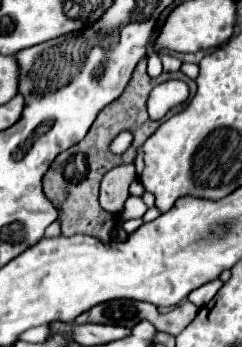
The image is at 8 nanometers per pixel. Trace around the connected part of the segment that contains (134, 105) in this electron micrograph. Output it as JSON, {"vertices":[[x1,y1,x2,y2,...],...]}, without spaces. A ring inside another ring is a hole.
{"vertices":[[139,60,139,64,135,66,135,72,127,84,127,88,123,90,123,96,115,102,111,102,109,106,105,106,97,120,93,122,91,130,87,132,87,136,79,142,79,144,73,144,71,148,67,148,65,152,61,152,53,164,49,166,47,174,43,176,43,192,45,196,51,200,51,204,57,208,59,212,59,222,61,222,61,234,63,236,71,236,71,234,89,234,101,242,111,242,111,230,115,228,115,224,119,222,119,216,115,214,109,214,107,210,103,210,99,206,99,182,101,178,105,176,105,172,109,172,111,168,115,166,121,166,121,164,131,164,135,160,135,154,137,154,137,148,143,146,143,142,157,130,157,126,164,121,149,120,147,116,147,110,145,110,145,102,147,102,147,96,149,92,165,82,165,80,180,79,190,85,190,96,182,105,172,109,172,112,168,112,164,117,164,121,171,116,177,114,181,110,185,109,189,102,193,99,197,91,196,82,181,72,173,72,173,74,167,74,163,72,159,78,151,78,147,72,145,72,145,60],[121,130,129,130,133,136,135,136,135,144,131,144,123,154,113,154,109,152,109,144,113,142,113,138,121,132]]}

